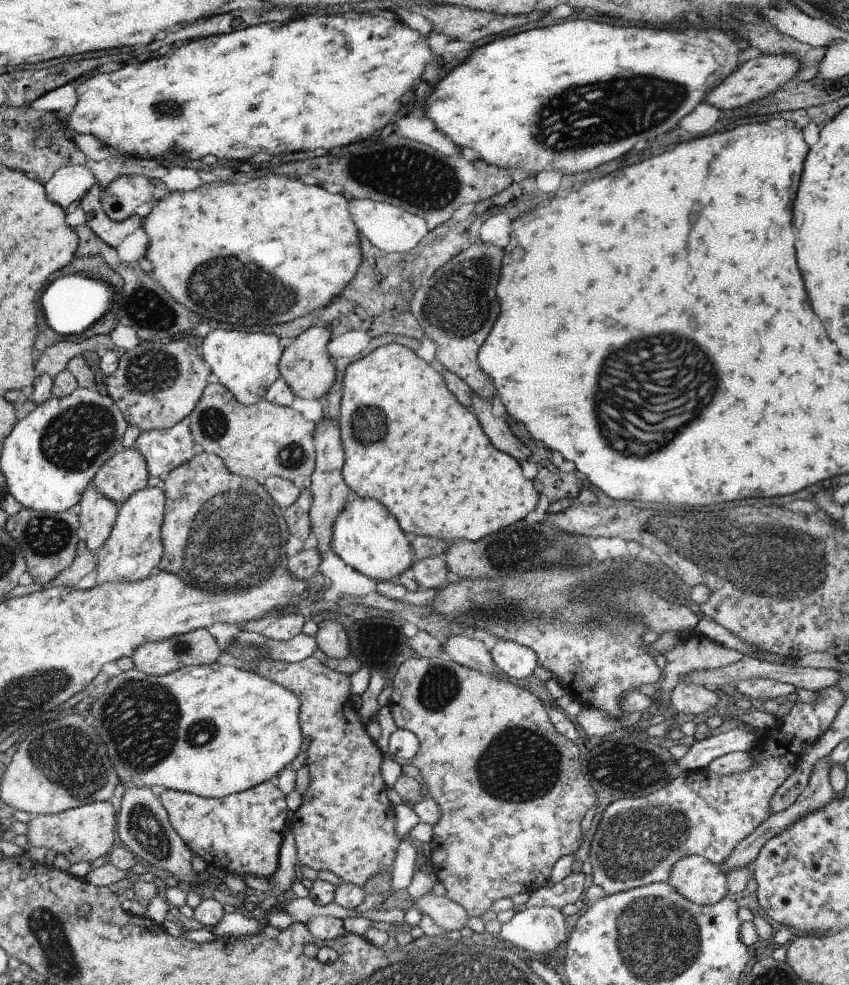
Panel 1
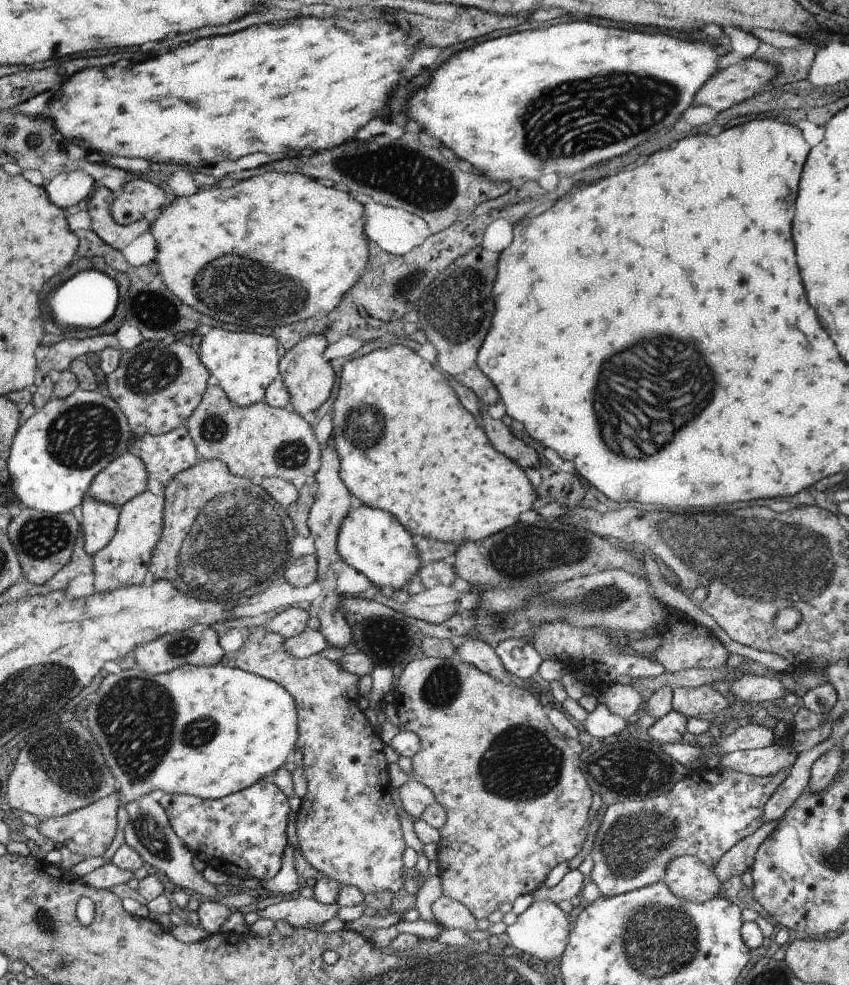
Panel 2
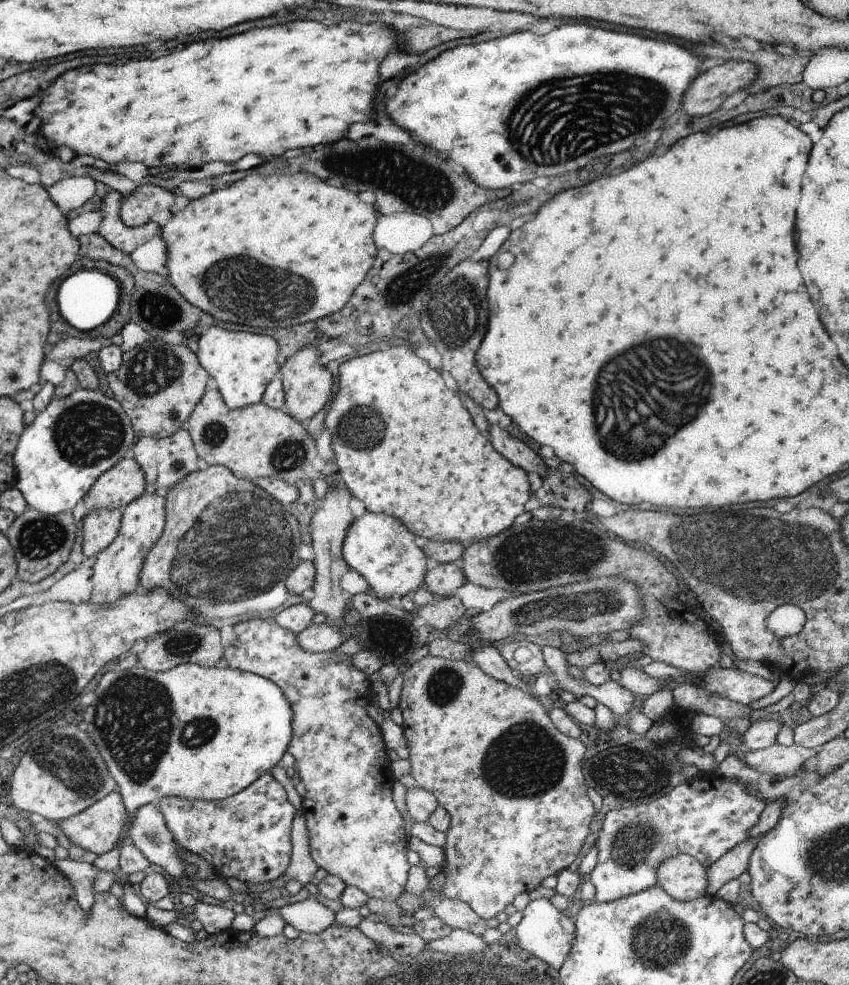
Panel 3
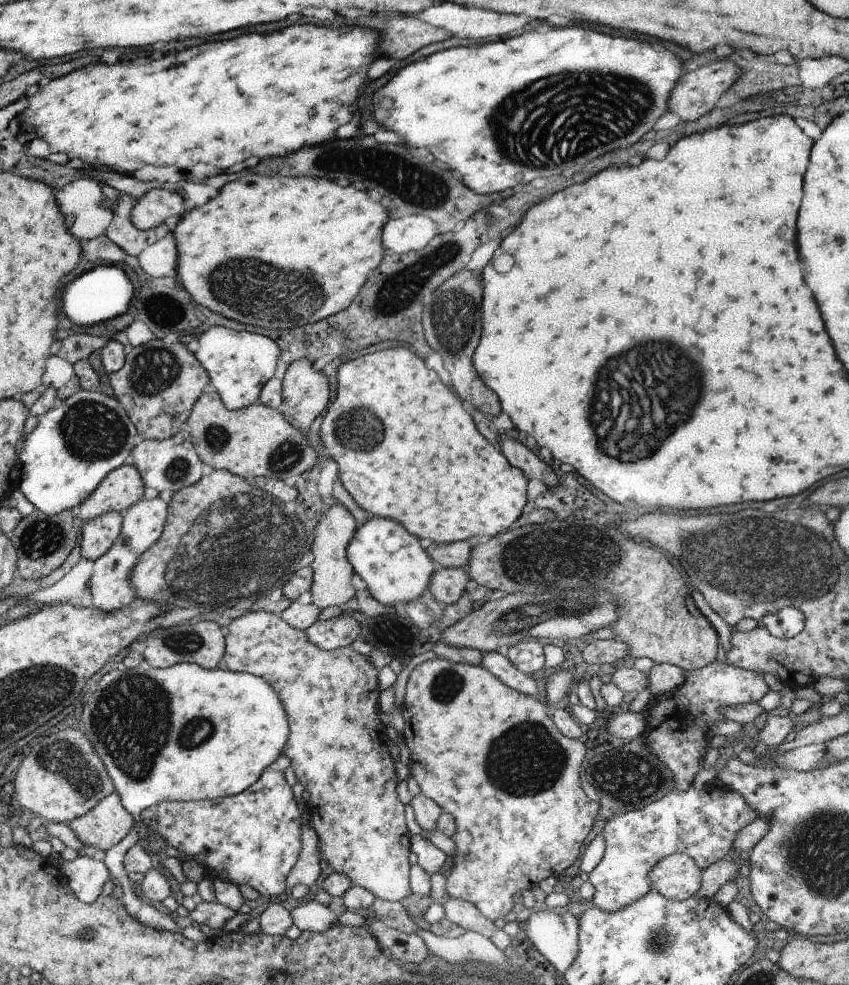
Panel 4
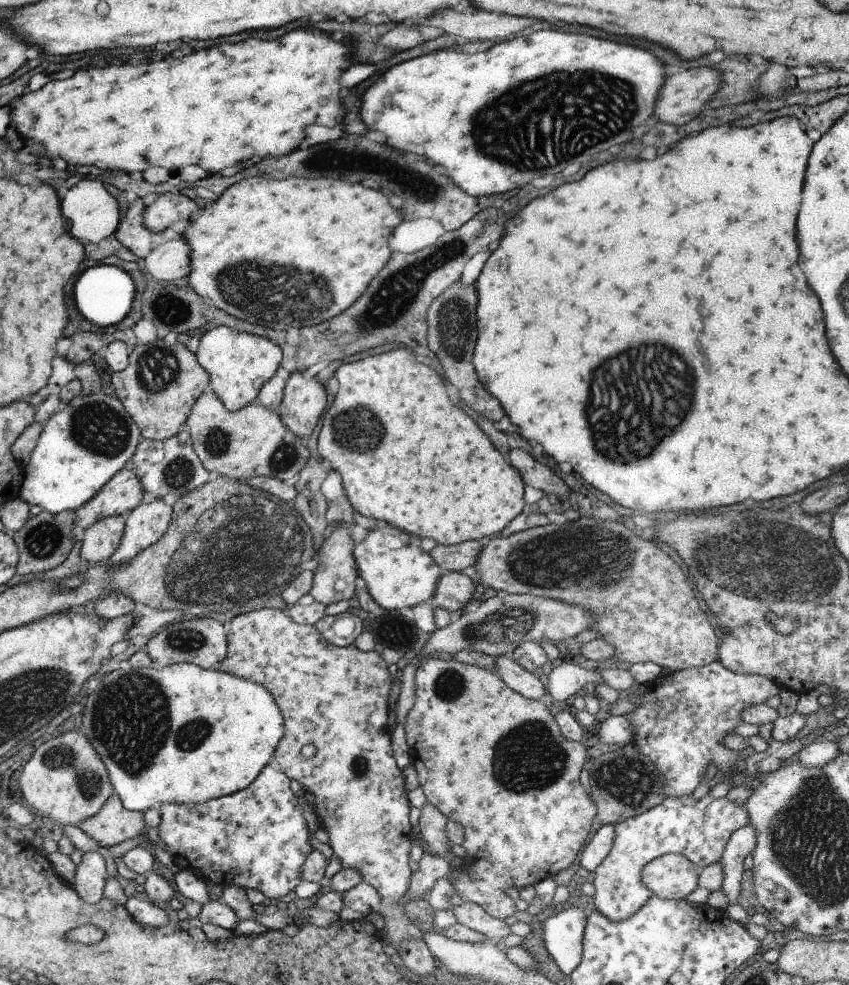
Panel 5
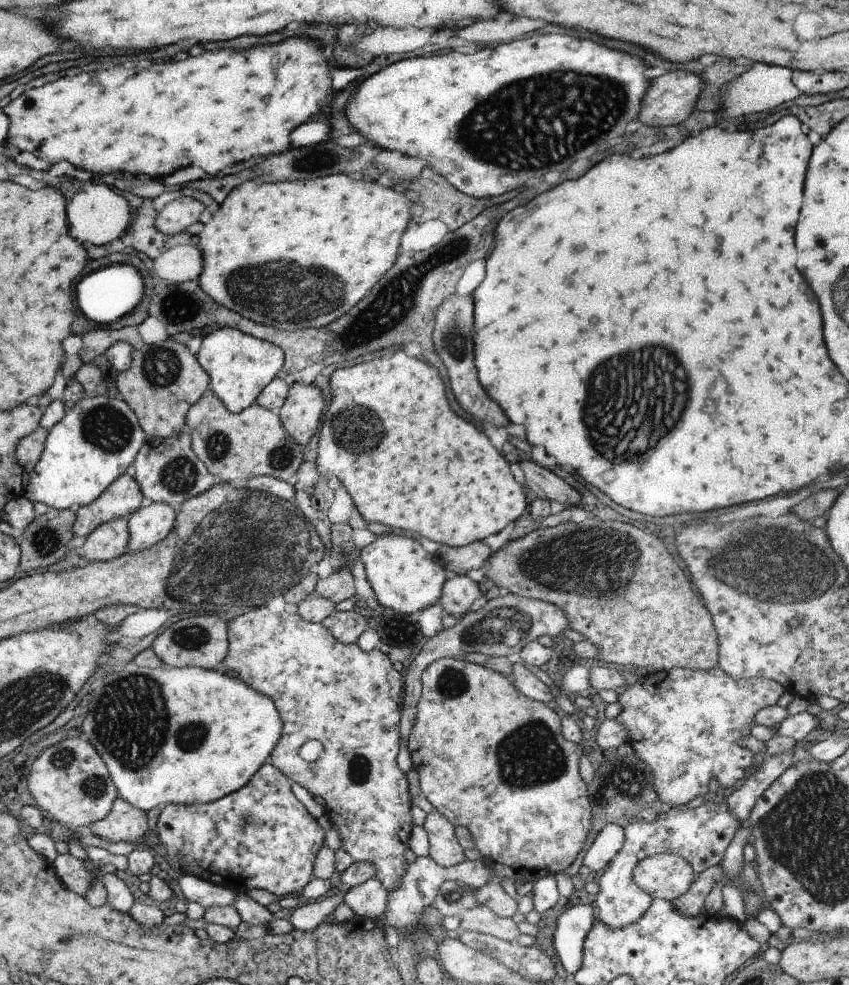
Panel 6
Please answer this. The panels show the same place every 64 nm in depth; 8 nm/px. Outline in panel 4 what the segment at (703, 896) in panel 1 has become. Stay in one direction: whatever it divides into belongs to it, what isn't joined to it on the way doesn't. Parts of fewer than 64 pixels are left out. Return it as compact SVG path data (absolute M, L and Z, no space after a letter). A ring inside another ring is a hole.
M673 854L659 860L651 870L651 886L671 902L695 898L701 888L701 870L687 854Z

